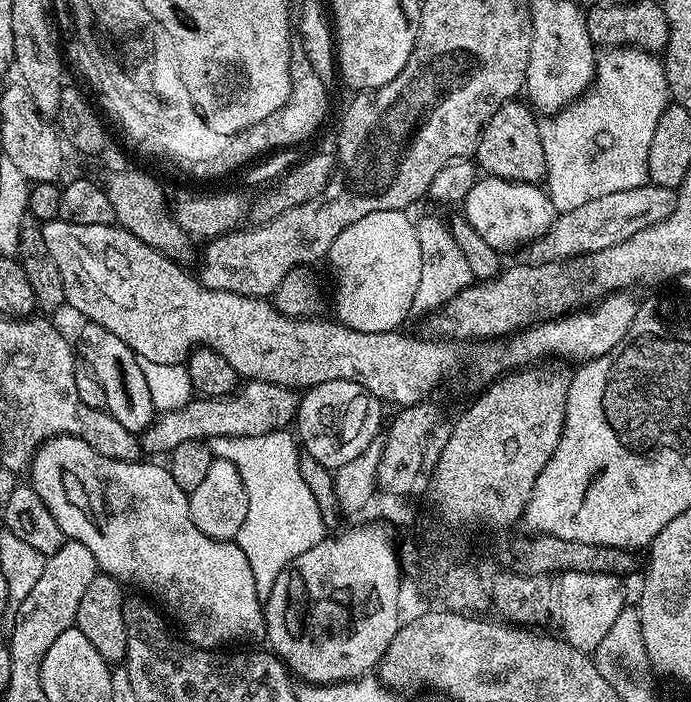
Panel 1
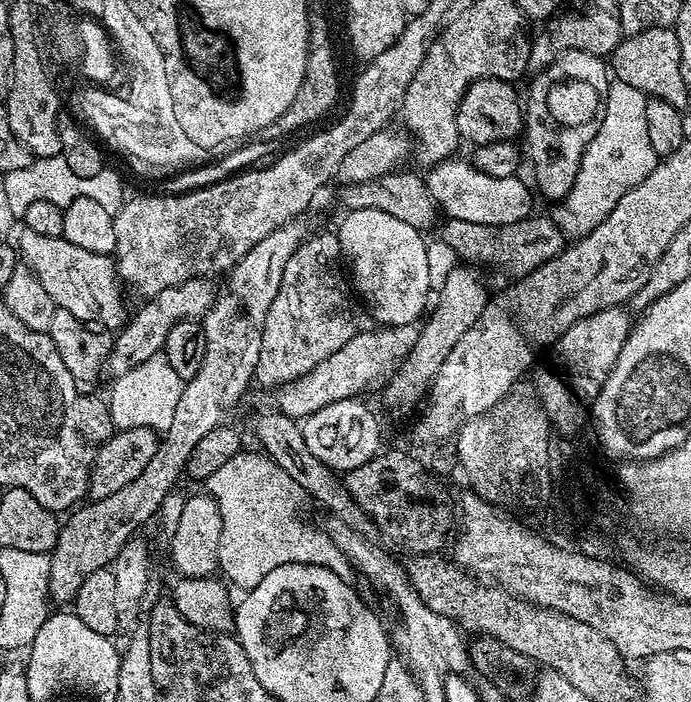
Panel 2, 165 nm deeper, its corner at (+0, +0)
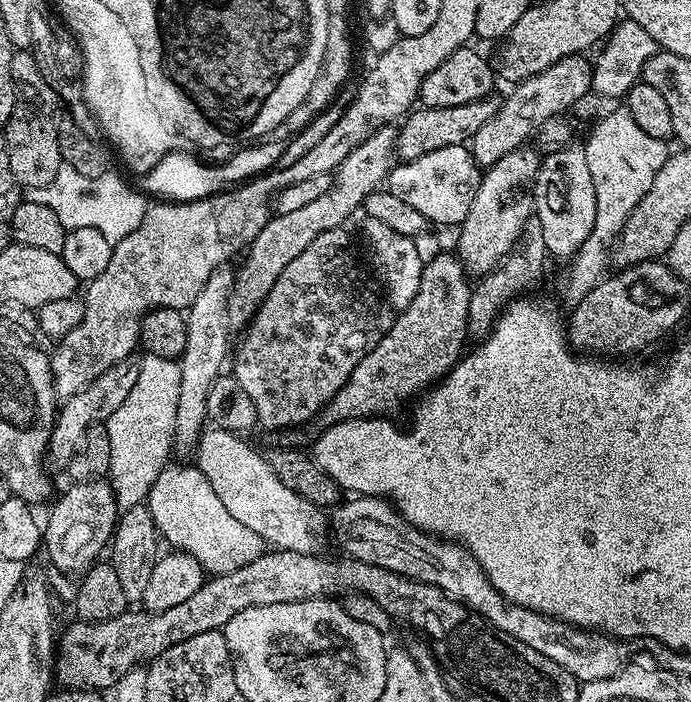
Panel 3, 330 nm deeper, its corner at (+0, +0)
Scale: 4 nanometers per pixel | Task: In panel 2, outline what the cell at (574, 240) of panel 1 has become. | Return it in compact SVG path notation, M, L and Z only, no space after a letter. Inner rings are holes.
M529 214L524 220L513 224L479 224L462 222L451 218L439 225L440 240L452 252L461 256L461 261L471 262L476 266L489 264L492 268L501 268L509 272L509 277L528 276L535 268L545 264L550 258L559 256L566 247L566 237L561 225L544 216Z

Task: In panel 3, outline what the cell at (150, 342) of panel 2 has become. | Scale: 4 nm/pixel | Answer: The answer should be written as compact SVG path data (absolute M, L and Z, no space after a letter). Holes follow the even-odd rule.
M135 359L123 360L120 364L116 364L106 370L105 373L98 375L98 378L94 378L84 389L80 389L74 395L67 397L65 404L68 405L65 408L63 405L59 409L56 423L50 433L51 459L53 456L60 463L60 466L67 465L84 440L84 435L89 426L107 422L110 414L114 414L114 410L118 410L118 406L122 406L122 402L126 402L130 390L134 390L134 382L138 379L139 369L140 365Z

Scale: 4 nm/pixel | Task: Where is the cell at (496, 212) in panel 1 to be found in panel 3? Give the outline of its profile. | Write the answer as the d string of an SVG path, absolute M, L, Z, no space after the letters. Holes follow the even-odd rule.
M465 145L442 146L442 150L430 150L430 154L422 154L422 158L397 163L388 173L386 188L402 198L402 202L414 206L425 221L458 226L466 218L470 202L474 202L481 175L480 165Z

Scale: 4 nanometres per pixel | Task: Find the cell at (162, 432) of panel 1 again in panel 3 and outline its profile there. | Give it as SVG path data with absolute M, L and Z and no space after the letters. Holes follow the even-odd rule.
M107 479L81 480L69 485L61 496L59 493L55 497L48 521L43 521L42 544L46 552L48 548L48 556L58 571L80 574L97 563L101 559L100 551L109 547L118 513L112 485Z

